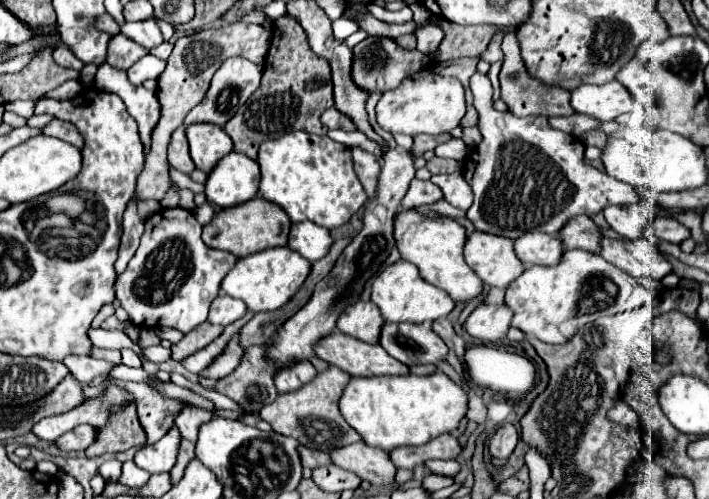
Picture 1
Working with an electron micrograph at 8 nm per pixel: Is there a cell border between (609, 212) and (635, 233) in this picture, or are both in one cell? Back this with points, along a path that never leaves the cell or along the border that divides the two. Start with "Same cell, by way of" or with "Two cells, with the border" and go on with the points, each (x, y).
Same cell, by way of (623, 219)

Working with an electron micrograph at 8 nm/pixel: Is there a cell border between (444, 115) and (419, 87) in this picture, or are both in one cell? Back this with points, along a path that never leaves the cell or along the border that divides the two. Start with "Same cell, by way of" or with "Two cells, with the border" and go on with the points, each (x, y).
Same cell, by way of (431, 101)

